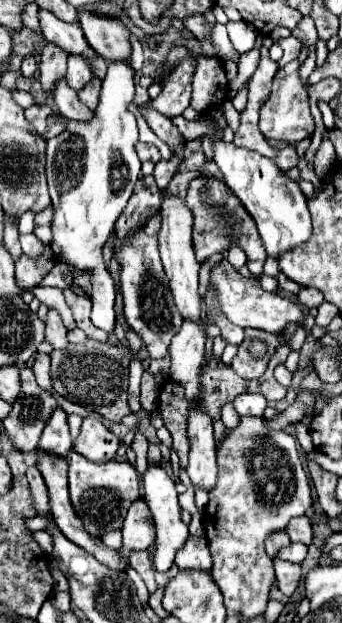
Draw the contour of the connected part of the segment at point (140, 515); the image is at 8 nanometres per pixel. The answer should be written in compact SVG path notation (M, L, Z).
M142 497L134 501L134 505L130 507L124 527L122 527L122 535L124 535L124 545L120 549L120 557L126 563L132 551L144 551L154 541L154 527L150 525L150 511Z

